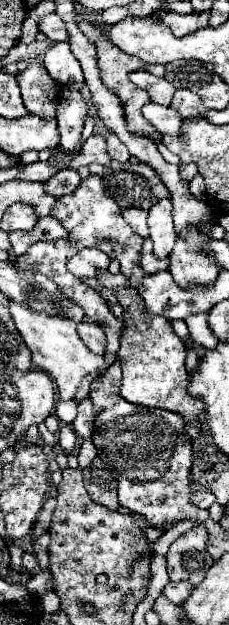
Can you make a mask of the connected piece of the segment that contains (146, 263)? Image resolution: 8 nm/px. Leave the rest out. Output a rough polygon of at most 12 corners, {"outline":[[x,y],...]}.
{"outline":[[151,238],[143,242],[141,264],[149,274],[167,270],[169,260],[153,254]]}

